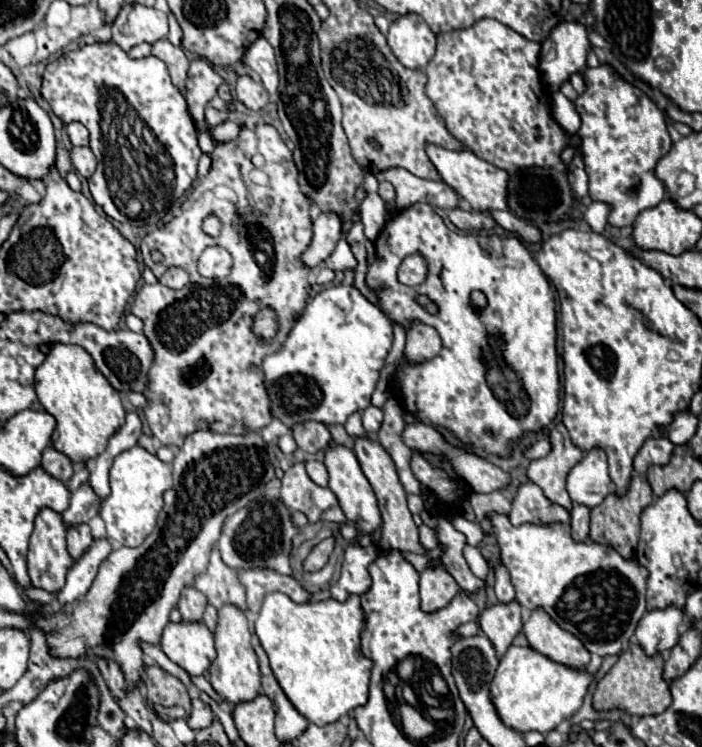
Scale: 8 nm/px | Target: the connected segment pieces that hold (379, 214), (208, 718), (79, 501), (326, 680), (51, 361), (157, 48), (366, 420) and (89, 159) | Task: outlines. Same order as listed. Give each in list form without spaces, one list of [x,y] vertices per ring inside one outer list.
[[[367,173],[363,179],[363,189],[367,191],[367,197],[361,203],[361,221],[369,241],[373,241],[379,235],[387,221],[387,211],[383,209],[383,201],[377,195],[377,185],[379,181],[375,179],[375,175]]]
[[[193,699],[193,711],[191,711],[187,723],[189,723],[189,727],[193,731],[209,727],[213,723],[213,711],[211,711],[211,707],[207,703],[203,703],[201,699]]]
[[[81,485],[81,487],[71,495],[71,505],[69,505],[69,509],[61,513],[65,527],[89,523],[89,519],[99,513],[99,505],[101,505],[101,503],[99,503],[99,499],[95,497],[95,493],[91,493],[91,487],[89,487],[89,485]]]
[[[269,593],[263,601],[259,617],[255,621],[255,633],[265,649],[273,675],[279,681],[283,693],[293,703],[293,707],[315,725],[327,725],[339,721],[343,715],[353,713],[357,707],[363,707],[369,697],[369,671],[371,661],[363,657],[359,649],[359,633],[363,629],[363,611],[359,597],[349,597],[345,603],[335,599],[327,601],[311,601],[303,605],[295,605],[283,593]]]
[[[53,345],[51,353],[43,361],[43,365],[37,367],[35,373],[35,391],[43,405],[43,409],[55,417],[57,425],[51,435],[51,447],[59,453],[67,455],[71,463],[87,463],[89,459],[95,459],[99,453],[105,451],[109,439],[121,429],[125,423],[125,407],[121,403],[119,391],[113,389],[113,385],[95,369],[95,363],[91,361],[91,355],[85,349],[79,349],[77,345]]]
[[[159,39],[157,43],[153,43],[151,47],[151,55],[159,57],[167,69],[169,75],[173,79],[173,85],[185,95],[185,79],[187,79],[187,69],[189,69],[189,59],[185,57],[181,47],[171,45],[167,39]]]
[[[371,405],[371,407],[367,407],[367,409],[363,411],[363,427],[365,427],[365,431],[367,431],[371,437],[377,435],[381,423],[383,423],[383,409]]]
[[[73,147],[71,149],[71,163],[75,165],[77,173],[85,179],[89,179],[95,173],[95,167],[97,167],[95,155],[89,147]]]

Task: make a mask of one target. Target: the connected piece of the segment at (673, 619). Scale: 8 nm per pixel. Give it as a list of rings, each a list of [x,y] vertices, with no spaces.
[[[675,607],[663,611],[649,611],[639,621],[635,637],[647,655],[671,651],[679,643],[683,619],[683,611]]]

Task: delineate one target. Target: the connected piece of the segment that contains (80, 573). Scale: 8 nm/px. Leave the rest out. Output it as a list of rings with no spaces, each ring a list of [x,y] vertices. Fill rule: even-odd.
[[[95,539],[91,549],[69,569],[65,587],[57,591],[57,599],[63,607],[77,601],[79,597],[83,597],[87,593],[87,589],[91,587],[91,583],[95,579],[95,573],[99,571],[99,565],[107,559],[109,553],[111,553],[109,541]]]

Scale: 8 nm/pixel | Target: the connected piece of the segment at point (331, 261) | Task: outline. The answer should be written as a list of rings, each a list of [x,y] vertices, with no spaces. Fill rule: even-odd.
[[[341,239],[335,247],[335,251],[327,257],[325,265],[333,271],[347,271],[347,269],[355,269],[357,267],[357,259],[349,247],[349,243],[345,239]]]

